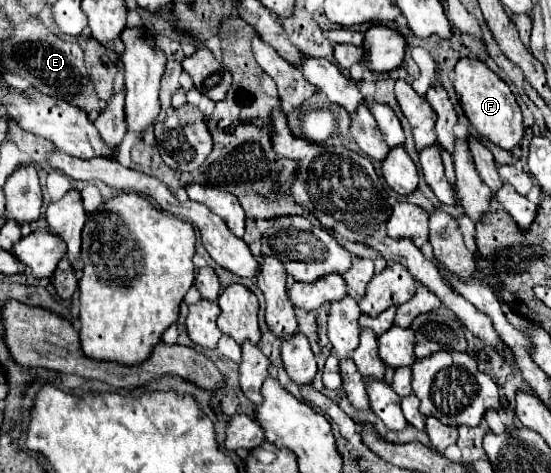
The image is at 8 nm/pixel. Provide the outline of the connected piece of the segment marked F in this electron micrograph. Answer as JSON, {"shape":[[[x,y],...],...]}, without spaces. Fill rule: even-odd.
{"shape":[[[462,57],[456,63],[454,73],[456,73],[454,89],[456,89],[456,95],[460,99],[460,105],[468,117],[470,125],[476,131],[480,131],[482,137],[500,145],[506,151],[512,151],[516,145],[520,145],[520,141],[524,137],[524,133],[522,133],[522,111],[516,103],[514,93],[510,91],[510,87],[494,71],[490,71],[480,59]]]}

